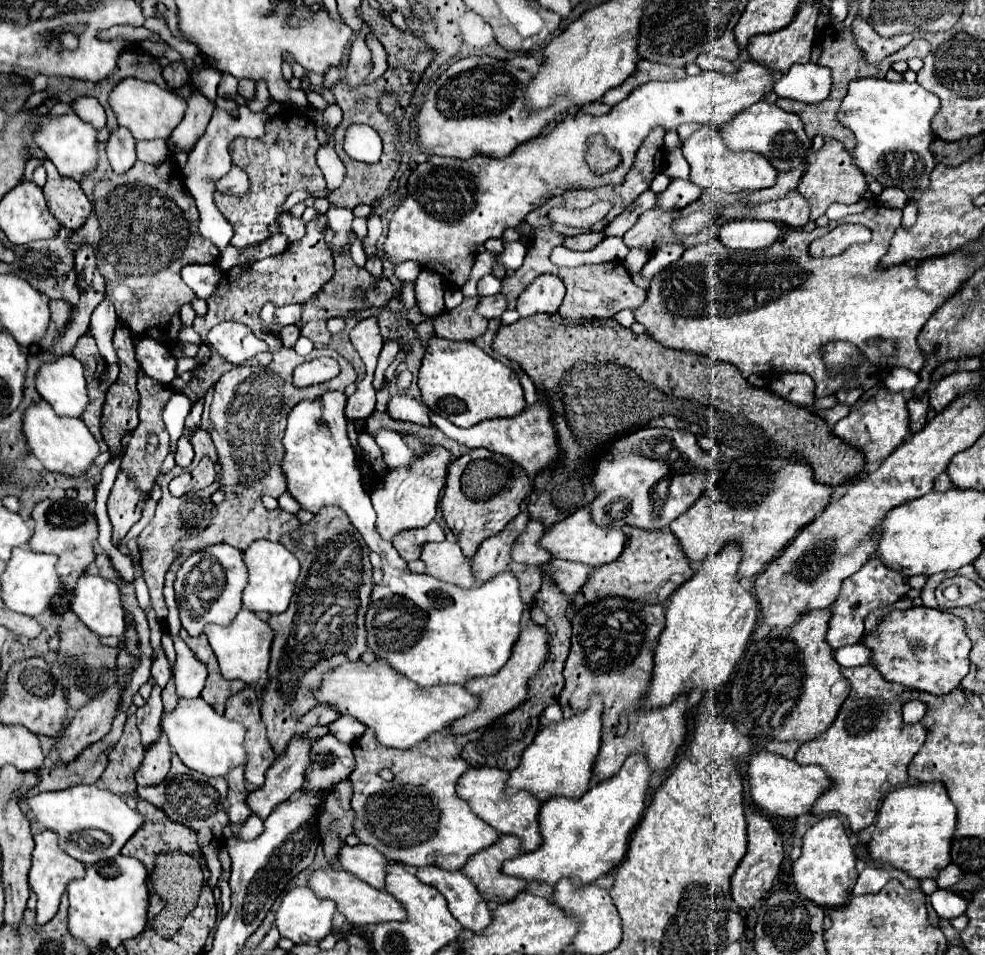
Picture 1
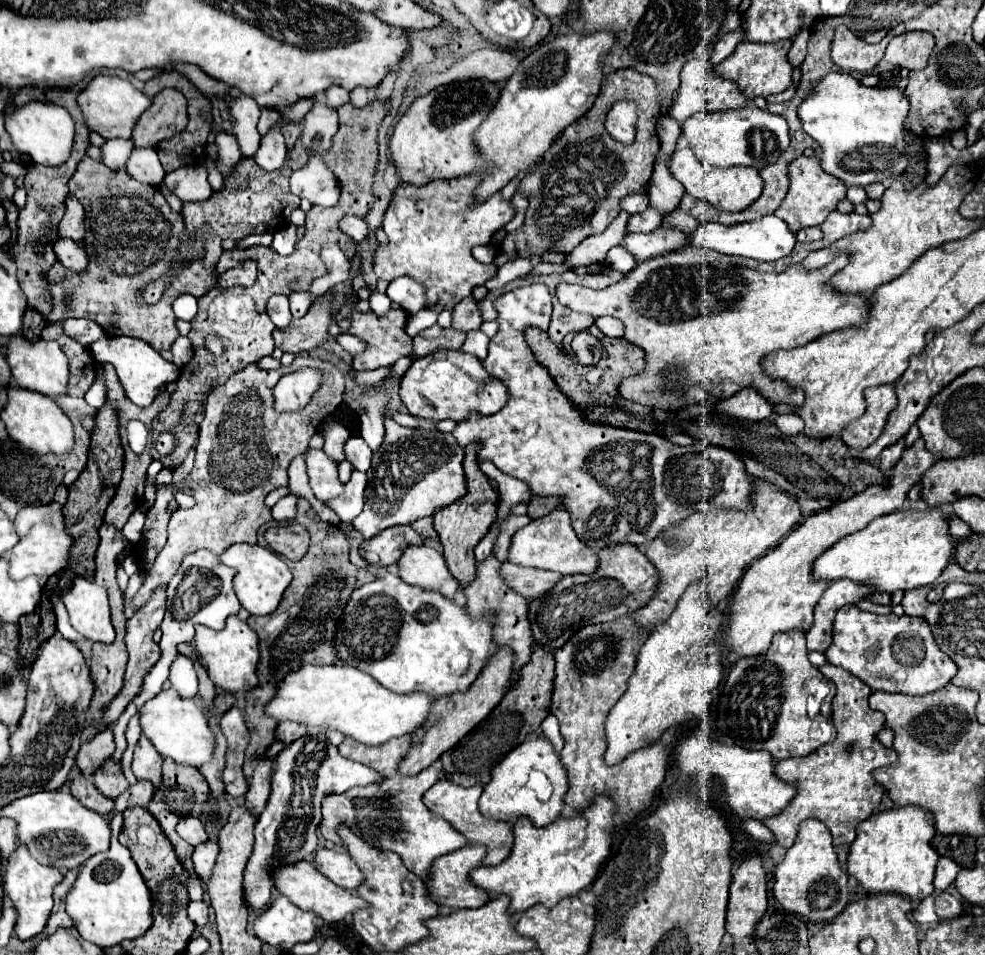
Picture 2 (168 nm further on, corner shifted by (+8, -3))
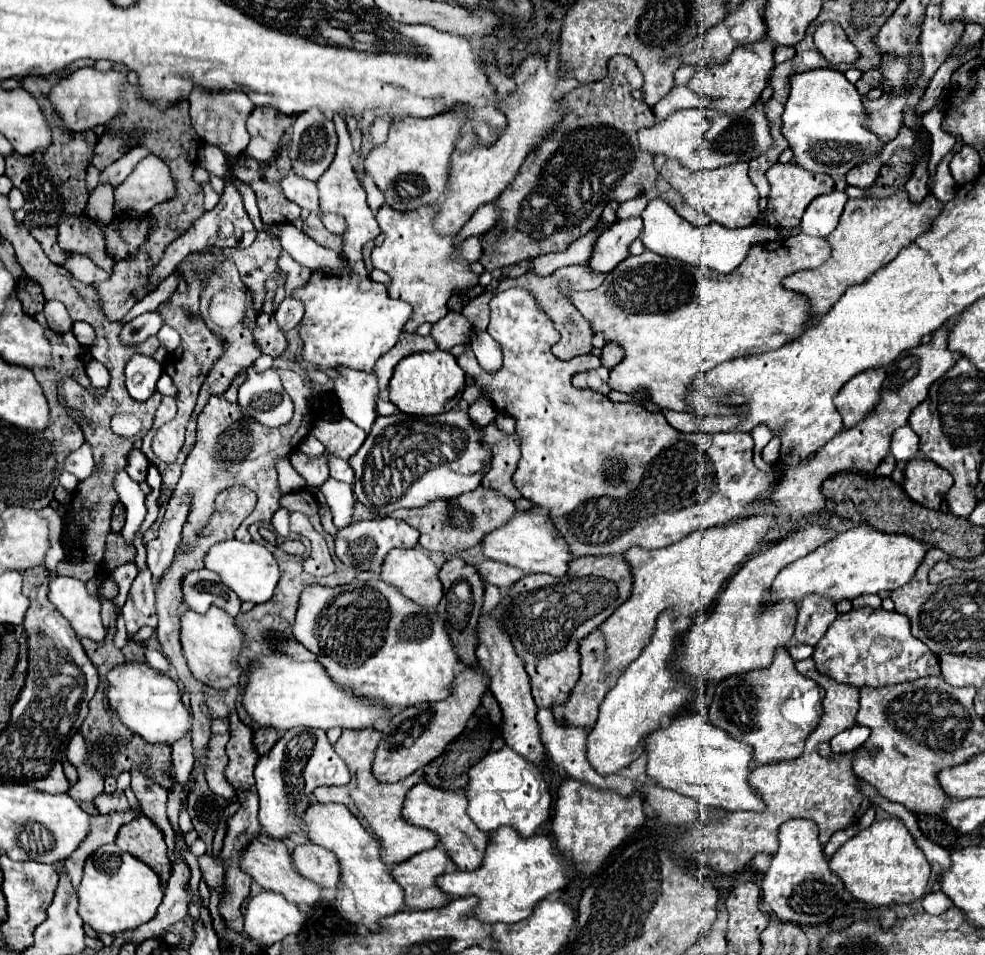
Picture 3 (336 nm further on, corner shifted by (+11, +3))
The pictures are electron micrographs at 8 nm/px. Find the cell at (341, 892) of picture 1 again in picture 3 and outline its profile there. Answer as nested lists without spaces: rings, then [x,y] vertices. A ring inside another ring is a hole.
[[[258,834],[254,838],[254,844],[250,844],[250,848],[246,848],[240,866],[244,872],[248,872],[252,876],[254,882],[258,882],[264,890],[272,890],[272,892],[280,892],[286,896],[286,900],[294,902],[294,904],[318,904],[322,902],[322,886],[318,886],[316,882],[304,878],[302,874],[298,874],[294,862],[292,862],[292,852],[288,850],[288,846],[280,840],[266,840],[266,836]]]

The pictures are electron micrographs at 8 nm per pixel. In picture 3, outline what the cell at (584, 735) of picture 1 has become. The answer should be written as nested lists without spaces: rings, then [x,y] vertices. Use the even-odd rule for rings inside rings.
[[[504,746],[498,752],[484,756],[468,772],[470,782],[466,788],[468,798],[468,816],[484,832],[494,832],[500,826],[512,826],[522,836],[532,836],[540,824],[550,818],[552,796],[548,782],[544,782],[544,770],[540,764],[534,764]],[[530,776],[536,776],[536,782],[530,782]]]

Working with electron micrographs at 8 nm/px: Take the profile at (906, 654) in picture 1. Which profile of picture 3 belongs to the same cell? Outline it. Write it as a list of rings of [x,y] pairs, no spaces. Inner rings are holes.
[[[852,608],[840,614],[828,628],[826,636],[814,646],[812,654],[818,672],[852,686],[888,686],[912,682],[924,676],[938,676],[940,662],[930,648],[912,636],[910,620],[900,612],[886,612],[882,608]]]

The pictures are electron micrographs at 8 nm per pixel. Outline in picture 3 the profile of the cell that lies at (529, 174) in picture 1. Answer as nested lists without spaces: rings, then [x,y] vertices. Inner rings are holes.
[[[384,204],[376,220],[384,234],[384,244],[372,250],[372,264],[378,270],[384,270],[392,282],[388,288],[390,298],[404,300],[412,304],[414,312],[408,320],[406,330],[414,332],[424,322],[438,322],[448,312],[448,298],[456,288],[472,288],[478,284],[478,274],[470,270],[470,262],[462,256],[454,256],[458,252],[458,244],[454,244],[452,236],[440,236],[434,228],[434,218],[438,208],[434,204],[420,206],[418,210],[394,210]]]

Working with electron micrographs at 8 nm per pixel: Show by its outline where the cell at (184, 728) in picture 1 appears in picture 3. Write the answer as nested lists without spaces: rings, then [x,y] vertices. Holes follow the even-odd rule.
[[[122,664],[110,670],[108,674],[108,700],[110,706],[118,712],[122,724],[126,724],[132,732],[140,734],[146,742],[156,744],[176,744],[180,738],[190,734],[192,730],[192,714],[182,704],[182,694],[178,690],[178,684],[156,670],[152,670],[148,664]]]

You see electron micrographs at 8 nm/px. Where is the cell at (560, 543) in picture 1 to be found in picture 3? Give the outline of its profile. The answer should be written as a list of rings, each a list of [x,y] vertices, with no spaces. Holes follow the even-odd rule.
[[[534,506],[526,512],[516,512],[514,518],[498,528],[498,532],[492,532],[482,540],[482,550],[490,560],[506,562],[510,566],[522,568],[528,574],[552,574],[552,576],[566,576],[568,564],[572,560],[572,552],[562,538],[562,534],[554,528],[550,522],[548,508]]]

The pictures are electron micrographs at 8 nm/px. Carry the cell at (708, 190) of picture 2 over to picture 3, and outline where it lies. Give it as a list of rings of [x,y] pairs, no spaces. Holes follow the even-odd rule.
[[[668,158],[660,170],[660,176],[678,190],[690,206],[698,208],[706,216],[710,216],[718,224],[726,224],[730,228],[750,226],[758,216],[758,190],[748,176],[748,164],[738,162],[730,166],[722,166],[718,170],[688,170],[678,160]]]

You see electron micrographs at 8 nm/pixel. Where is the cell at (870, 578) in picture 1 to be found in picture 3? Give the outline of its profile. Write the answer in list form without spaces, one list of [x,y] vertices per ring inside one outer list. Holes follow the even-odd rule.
[[[818,594],[806,596],[806,600],[800,602],[794,638],[802,644],[816,646],[830,628],[830,624],[836,620],[836,616],[838,612],[834,600]]]

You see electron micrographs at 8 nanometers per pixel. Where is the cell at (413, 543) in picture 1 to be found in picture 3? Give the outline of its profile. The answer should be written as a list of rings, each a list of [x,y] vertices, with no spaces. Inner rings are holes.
[[[380,518],[380,520],[364,520],[354,522],[336,534],[336,556],[346,564],[354,566],[356,570],[372,570],[380,572],[380,566],[386,558],[386,554],[394,548],[414,548],[418,544],[418,532],[408,526],[404,520],[396,518]]]

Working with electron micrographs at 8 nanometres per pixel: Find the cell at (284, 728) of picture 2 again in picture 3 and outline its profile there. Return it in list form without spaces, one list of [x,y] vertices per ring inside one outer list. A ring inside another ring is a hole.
[[[256,728],[254,730],[254,748],[258,754],[266,754],[272,750],[272,746],[280,740],[280,734],[276,728]]]

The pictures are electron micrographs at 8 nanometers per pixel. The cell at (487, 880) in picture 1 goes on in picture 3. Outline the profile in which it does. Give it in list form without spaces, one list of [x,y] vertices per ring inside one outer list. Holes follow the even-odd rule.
[[[440,846],[416,854],[402,864],[396,864],[392,872],[394,880],[398,880],[398,884],[402,884],[402,888],[406,890],[406,908],[428,910],[450,904],[452,896],[440,890],[440,886],[436,884],[438,876],[446,874],[450,866],[452,856]]]

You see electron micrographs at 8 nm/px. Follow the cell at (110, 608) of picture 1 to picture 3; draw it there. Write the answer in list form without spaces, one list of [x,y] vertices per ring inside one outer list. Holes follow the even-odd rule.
[[[64,576],[52,578],[48,598],[62,616],[68,618],[80,638],[86,636],[94,642],[102,642],[106,638],[106,628],[100,616],[100,600],[88,592],[86,582]]]

